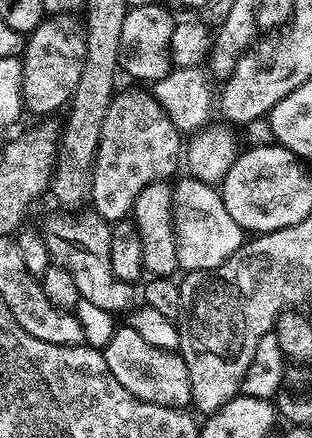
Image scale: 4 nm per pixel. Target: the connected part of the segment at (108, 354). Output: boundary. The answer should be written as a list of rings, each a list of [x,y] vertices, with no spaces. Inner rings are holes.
[[[130,327],[116,328],[115,334],[101,352],[105,363],[109,363],[109,371],[113,371],[113,379],[117,379],[125,391],[137,395],[137,399],[174,409],[191,405],[189,371],[178,352],[145,343],[145,339],[141,339],[141,335],[137,335],[137,331]]]

